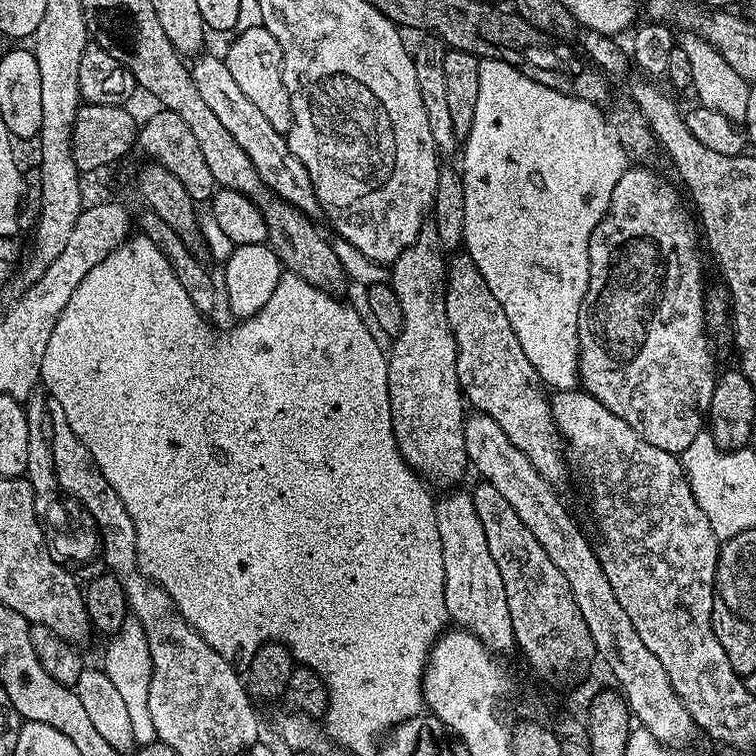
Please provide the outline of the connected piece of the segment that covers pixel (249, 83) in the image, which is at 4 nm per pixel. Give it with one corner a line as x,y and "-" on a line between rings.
263,26
248,29
235,37
237,40
228,48
228,56
223,57
224,64
230,70
234,82
242,89
242,94
258,106
258,111
274,126
274,130
287,133
292,125
292,111
290,110
290,94
282,82
282,50

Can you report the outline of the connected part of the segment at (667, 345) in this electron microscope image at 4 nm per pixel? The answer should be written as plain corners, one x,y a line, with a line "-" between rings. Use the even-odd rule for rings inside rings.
618,178
614,194
610,194
610,206
606,214
594,226
588,243
588,289
580,307
578,318
578,338
580,339
580,370
583,391
588,392
606,410
618,414
650,446
666,450
673,454
683,454
694,442
694,438
705,427
706,413
714,386
718,379
718,367
712,361
712,352
708,349
709,333
704,322
704,276
700,273
700,256
696,253
696,236
690,223
689,213
682,215
682,228
664,226
658,228
654,222
660,222
648,214
644,218
622,220
622,200
624,184
628,180
-
624,222
644,222
644,234
634,236
-
646,244
670,244
670,250
652,250
654,246

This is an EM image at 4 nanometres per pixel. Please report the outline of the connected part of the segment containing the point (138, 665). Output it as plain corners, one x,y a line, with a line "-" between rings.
129,618
117,630
116,635
107,641
108,649
104,652
102,667
105,674
114,682
126,705
130,717
130,726
134,729
137,745
157,743
154,722
150,720
148,709
148,695
152,678
152,645
149,633
135,618

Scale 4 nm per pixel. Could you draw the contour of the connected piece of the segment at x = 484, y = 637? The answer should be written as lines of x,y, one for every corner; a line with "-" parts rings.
465,491
444,496
441,500
439,497
435,506
438,538
442,538
444,593
449,621
456,623
457,620
463,631
477,636
493,653
511,649
516,639
510,622
510,606
506,606
506,586
502,586
502,574
498,574
498,565
490,555
486,530
482,530
482,518
478,518
474,510
471,495

